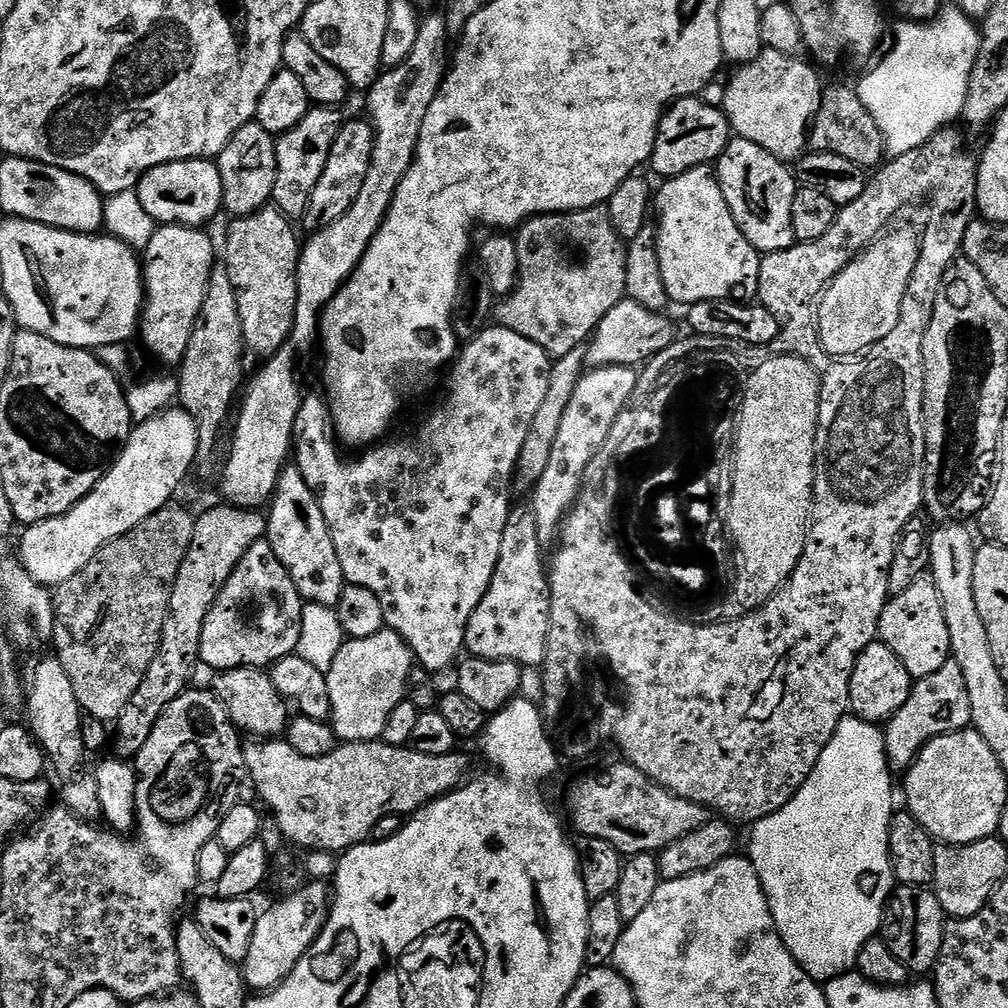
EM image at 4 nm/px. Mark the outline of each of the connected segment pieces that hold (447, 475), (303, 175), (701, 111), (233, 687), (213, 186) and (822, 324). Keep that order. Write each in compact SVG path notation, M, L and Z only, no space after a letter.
M491 326L485 332L480 332L468 345L459 349L458 355L455 360L452 361L450 367L447 369L446 375L448 375L448 381L444 384L444 397L440 400L440 405L433 410L428 416L428 421L420 428L420 437L417 440L392 440L393 438L385 439L383 442L377 443L375 446L369 446L359 453L360 456L357 460L343 460L340 457L340 451L342 451L341 445L334 439L334 425L332 422L332 414L329 405L326 403L325 397L311 396L311 394L305 395L304 400L300 403L300 409L298 410L298 418L294 418L294 430L292 431L292 451L291 455L294 457L294 466L302 474L302 478L306 482L306 486L310 486L310 490L314 494L314 498L318 502L318 506L322 510L322 514L326 518L326 526L330 530L330 538L334 542L334 550L338 556L338 562L342 568L342 574L345 581L349 585L357 588L365 588L370 590L370 594L374 594L378 598L378 602L382 602L382 614L384 615L384 622L389 632L396 632L397 635L404 640L409 651L412 652L415 663L420 664L428 672L440 672L443 668L451 669L453 665L461 659L462 653L465 651L464 639L466 638L466 626L470 622L470 618L474 614L474 610L478 606L478 602L482 602L482 598L486 594L486 590L490 586L490 582L494 578L494 570L498 566L498 558L500 557L500 551L502 550L502 530L506 530L506 518L510 511L510 505L512 500L512 480L514 484L514 477L516 476L516 462L518 460L518 454L522 452L522 442L526 442L526 434L530 432L530 422L534 422L534 414L538 414L538 406L542 406L543 400L546 398L546 386L550 386L550 370L552 369L552 360L550 359L548 352L542 350L542 346L538 346L534 342L530 342L530 338L522 338L522 334L514 334L514 330L509 328L502 328L499 326Z
M332 106L309 107L306 118L294 126L294 130L284 132L276 141L276 177L271 203L284 216L289 218L303 217L306 206L310 202L310 194L314 194L314 186L318 178L322 178L322 170L326 166L326 158L330 158L330 146L334 146L334 138L338 138L342 116Z
M683 96L680 100L673 100L660 117L654 150L650 157L650 168L653 168L660 178L671 178L686 174L686 170L711 165L720 159L729 139L728 117L717 105L715 108L714 105L707 104L700 96Z
M229 668L217 671L213 676L216 677L210 684L210 690L224 703L232 725L241 733L249 732L252 738L280 738L287 733L290 704L275 688L267 671L259 668Z
M208 158L179 160L152 168L140 177L134 191L157 225L208 226L216 215L221 215L224 206L221 174L216 163Z
M908 232L862 251L831 281L819 304L817 345L828 356L857 356L877 347L897 326L917 266L915 241Z

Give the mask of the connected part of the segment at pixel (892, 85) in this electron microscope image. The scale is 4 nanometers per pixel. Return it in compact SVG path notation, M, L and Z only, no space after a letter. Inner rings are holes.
M955 6L941 7L938 15L927 22L904 22L896 32L892 49L881 58L880 65L870 69L861 78L860 84L855 85L862 106L870 110L870 118L874 118L878 130L882 130L884 151L889 157L918 150L918 146L922 146L935 132L960 120L970 74L974 70L974 62L980 49L982 32L974 25L973 19Z

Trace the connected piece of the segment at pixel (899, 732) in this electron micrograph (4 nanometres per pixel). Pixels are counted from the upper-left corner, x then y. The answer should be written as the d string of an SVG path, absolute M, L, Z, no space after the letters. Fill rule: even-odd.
M949 659L942 670L921 676L913 683L910 698L895 714L889 716L883 725L885 756L888 767L896 774L907 773L916 761L916 755L934 738L947 732L967 729L972 722L970 714L970 694L966 694L966 678L962 678L962 666ZM900 772L900 773L899 773Z

